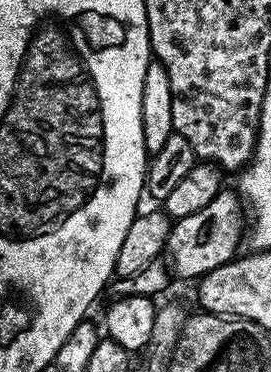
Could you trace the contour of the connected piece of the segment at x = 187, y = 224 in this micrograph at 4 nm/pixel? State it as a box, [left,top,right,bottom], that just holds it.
[165,188,247,280]

